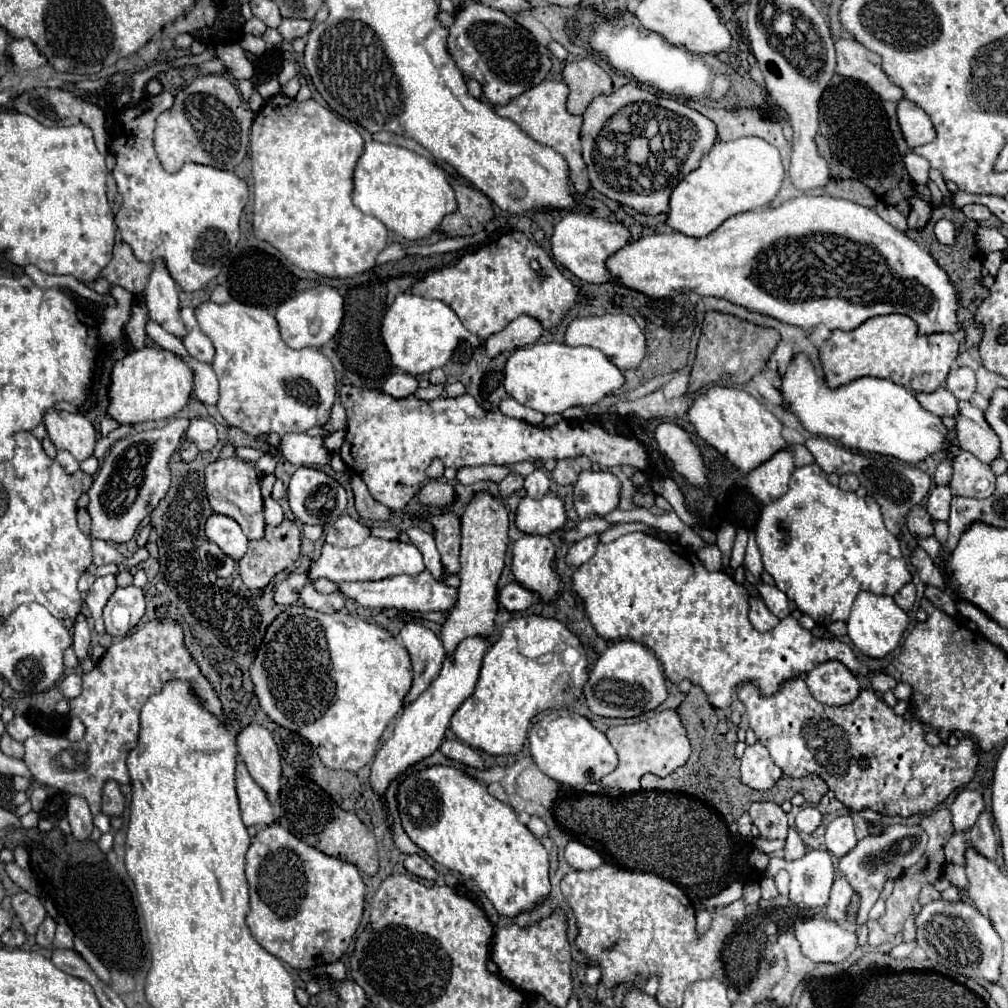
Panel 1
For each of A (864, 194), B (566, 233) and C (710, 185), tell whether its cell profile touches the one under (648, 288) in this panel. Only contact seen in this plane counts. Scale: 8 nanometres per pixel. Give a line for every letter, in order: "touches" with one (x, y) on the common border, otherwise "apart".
A: touches (851, 201)
B: touches (611, 255)
C: touches (720, 224)

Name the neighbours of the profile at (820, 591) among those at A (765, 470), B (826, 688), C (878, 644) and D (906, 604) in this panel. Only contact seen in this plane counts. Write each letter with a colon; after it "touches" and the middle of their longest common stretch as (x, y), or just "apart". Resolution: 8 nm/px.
A: touches (784, 492)
B: apart
C: touches (870, 593)
D: touches (902, 587)

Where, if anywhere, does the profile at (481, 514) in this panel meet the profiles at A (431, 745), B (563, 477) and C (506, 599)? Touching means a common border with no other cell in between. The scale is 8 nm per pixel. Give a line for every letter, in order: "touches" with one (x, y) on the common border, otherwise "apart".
A: touches (467, 637)
B: apart
C: touches (496, 600)

